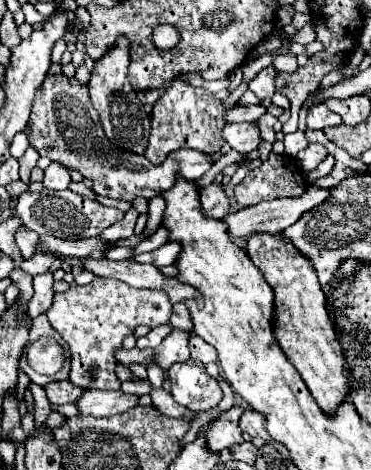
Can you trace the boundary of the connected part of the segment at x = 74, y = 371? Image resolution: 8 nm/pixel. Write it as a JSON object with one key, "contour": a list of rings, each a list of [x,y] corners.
{"contour":[[[96,277],[90,285],[70,287],[64,293],[56,293],[52,307],[48,309],[50,325],[62,335],[72,353],[70,381],[82,389],[120,389],[120,381],[114,373],[114,351],[122,345],[124,337],[132,335],[138,325],[158,327],[168,323],[172,315],[172,303],[164,291],[136,289],[120,283],[118,279]]]}

